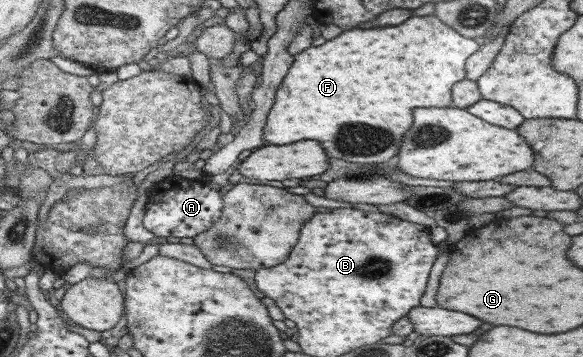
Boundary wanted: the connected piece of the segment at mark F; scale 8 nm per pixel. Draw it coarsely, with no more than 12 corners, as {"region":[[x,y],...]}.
{"region":[[435,16],[295,54],[262,139],[389,164],[477,44]]}

